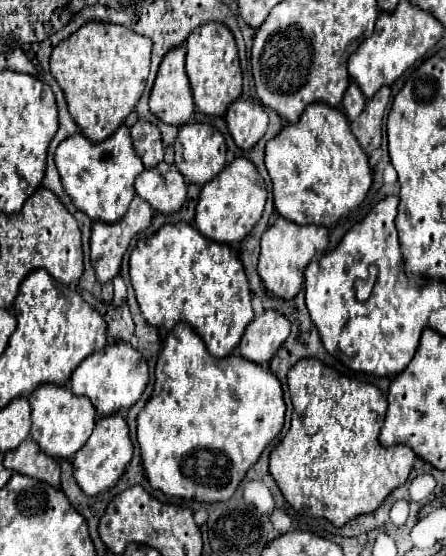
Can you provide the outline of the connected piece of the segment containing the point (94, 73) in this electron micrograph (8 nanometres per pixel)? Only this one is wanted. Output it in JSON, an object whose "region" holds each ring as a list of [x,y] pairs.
{"region":[[[89,21],[61,41],[51,55],[51,73],[61,85],[69,113],[91,143],[101,143],[115,133],[135,109],[149,75],[151,39],[127,27]]]}

